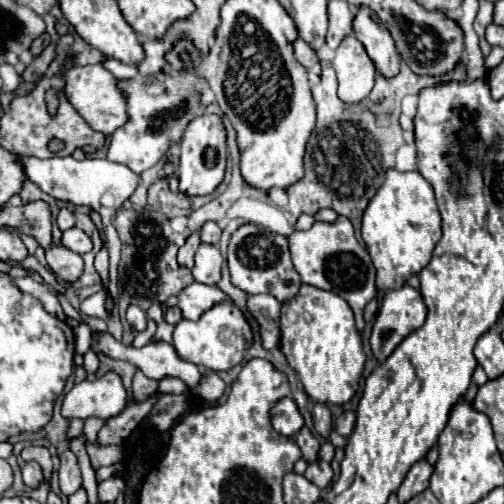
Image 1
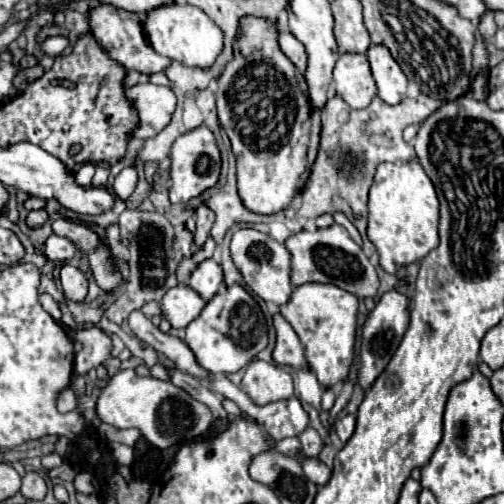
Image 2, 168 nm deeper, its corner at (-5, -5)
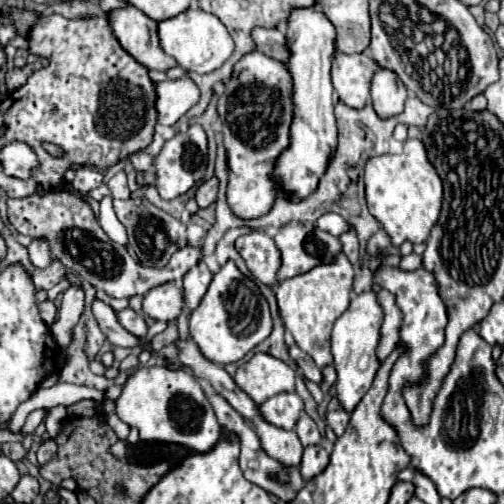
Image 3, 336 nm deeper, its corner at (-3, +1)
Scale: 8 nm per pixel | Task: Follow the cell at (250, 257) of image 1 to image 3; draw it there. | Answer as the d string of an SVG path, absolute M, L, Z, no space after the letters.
M253 230L245 236L239 236L235 242L237 252L243 256L249 272L267 286L277 284L277 272L281 266L281 252L275 246L273 238L269 238L261 230Z

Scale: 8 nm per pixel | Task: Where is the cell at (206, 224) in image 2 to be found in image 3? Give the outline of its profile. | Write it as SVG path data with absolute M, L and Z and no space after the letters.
M211 178L207 182L203 182L199 188L197 188L197 194L195 194L195 200L199 204L199 208L207 208L215 202L217 198L217 178Z

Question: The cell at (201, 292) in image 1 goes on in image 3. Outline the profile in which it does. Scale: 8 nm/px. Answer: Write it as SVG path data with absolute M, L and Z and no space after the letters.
M173 282L151 288L143 298L143 314L155 320L163 320L163 322L177 320L183 308L185 308L183 290Z

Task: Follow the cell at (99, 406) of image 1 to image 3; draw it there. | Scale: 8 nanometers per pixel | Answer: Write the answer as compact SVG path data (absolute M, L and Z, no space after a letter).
M143 366L143 368L131 372L121 388L121 396L115 400L115 410L117 410L117 416L125 424L139 430L139 436L145 442L151 442L151 440L175 442L175 444L187 446L195 452L209 452L221 436L221 426L215 420L215 412L211 410L211 404L207 402L199 382L183 370L179 370L179 374L175 374L173 370L167 370L167 366Z

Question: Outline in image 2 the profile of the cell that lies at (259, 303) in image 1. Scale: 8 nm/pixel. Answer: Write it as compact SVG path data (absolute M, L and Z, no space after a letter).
M275 314L275 330L277 330L277 344L273 350L273 360L281 366L291 366L291 368L307 368L307 360L303 354L303 346L291 328L291 324L281 316Z

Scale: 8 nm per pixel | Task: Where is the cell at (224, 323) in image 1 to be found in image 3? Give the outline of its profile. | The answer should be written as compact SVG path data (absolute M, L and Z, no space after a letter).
M229 260L211 280L207 294L189 316L189 334L199 346L201 354L215 364L231 364L271 334L271 314L267 300L261 300L257 284L241 274Z

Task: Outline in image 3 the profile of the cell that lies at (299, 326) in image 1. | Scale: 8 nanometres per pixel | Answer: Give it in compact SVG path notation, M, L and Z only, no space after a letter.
M343 254L335 264L315 266L313 270L309 270L305 274L299 274L295 278L289 278L275 288L277 304L279 304L279 312L281 312L285 328L293 334L297 346L303 352L307 352L319 368L325 368L325 366L333 364L331 346L329 346L331 330L333 330L335 320L349 306L353 276L355 276L353 266L347 260L347 256Z

